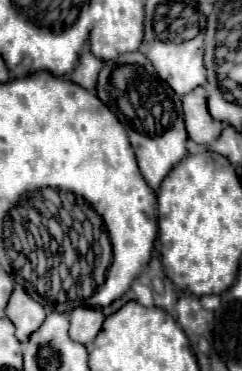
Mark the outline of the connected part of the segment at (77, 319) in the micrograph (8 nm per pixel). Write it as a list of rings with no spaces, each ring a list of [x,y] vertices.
[[[76,308],[70,312],[70,338],[80,344],[90,344],[102,330],[104,314],[98,308]]]

